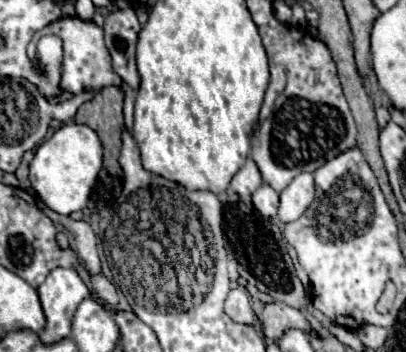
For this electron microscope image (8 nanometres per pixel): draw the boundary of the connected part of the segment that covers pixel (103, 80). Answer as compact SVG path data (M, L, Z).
M66 16L60 20L54 20L52 24L48 24L48 28L42 28L40 32L36 32L36 36L30 42L30 56L32 56L32 48L36 46L36 42L46 36L46 34L56 34L58 38L62 38L64 42L64 60L62 60L62 78L60 78L60 88L70 92L70 94L82 94L84 90L100 90L104 86L122 86L122 80L112 72L110 66L110 56L108 50L104 46L104 34L102 28L92 22L92 20L82 20L78 16Z

